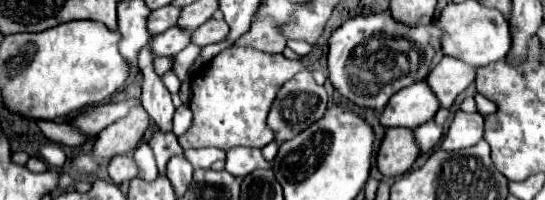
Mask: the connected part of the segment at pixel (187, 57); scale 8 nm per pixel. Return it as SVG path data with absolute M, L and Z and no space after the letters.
M190 44L175 56L173 69L182 83L190 81L190 77L188 76L188 69L192 62L197 58L200 51L201 47L195 44Z

